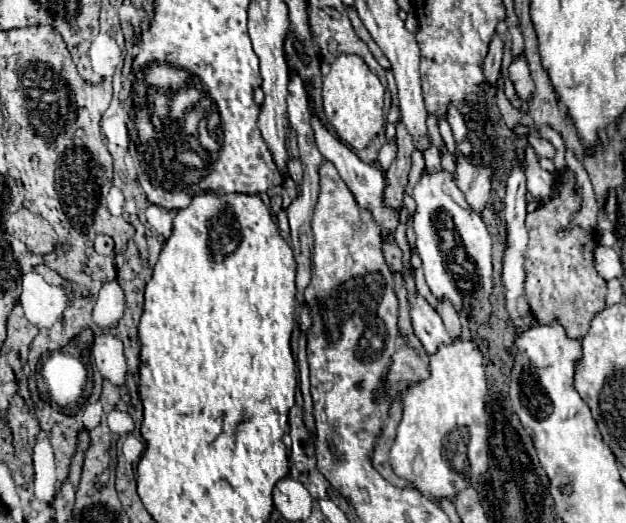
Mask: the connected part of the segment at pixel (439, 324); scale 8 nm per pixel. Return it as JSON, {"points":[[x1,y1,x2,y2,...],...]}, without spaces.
{"points":[[403,266,403,282,405,282,405,288,407,288,409,316,411,316,411,322,413,322,415,336,425,346,427,354,431,354,431,352,435,352,439,348,439,344,451,342,451,336,445,332,443,320,437,314,437,310,417,292,413,268]]}

